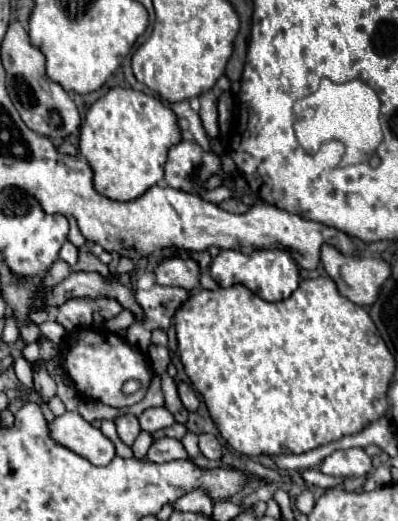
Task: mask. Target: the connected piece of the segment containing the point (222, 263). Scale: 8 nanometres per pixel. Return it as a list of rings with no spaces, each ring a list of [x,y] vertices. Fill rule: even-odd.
[[[221,250],[211,262],[211,276],[223,288],[243,284],[267,302],[279,302],[293,294],[299,284],[299,266],[287,250],[259,250],[253,254],[241,254],[235,250]]]

